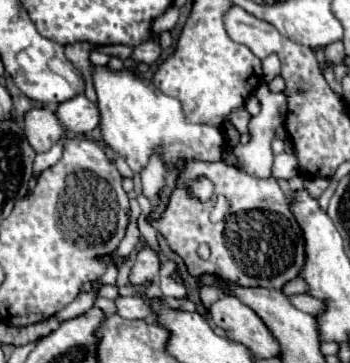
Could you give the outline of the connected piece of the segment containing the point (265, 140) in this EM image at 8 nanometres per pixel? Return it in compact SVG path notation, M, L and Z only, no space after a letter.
M261 84L255 90L255 96L261 102L261 112L257 116L251 116L249 120L249 134L251 142L247 146L237 146L233 154L237 156L237 166L255 176L255 178L269 178L273 168L273 152L271 152L271 140L275 134L275 128L283 124L285 110L287 110L287 98L283 92L271 92L267 84Z

